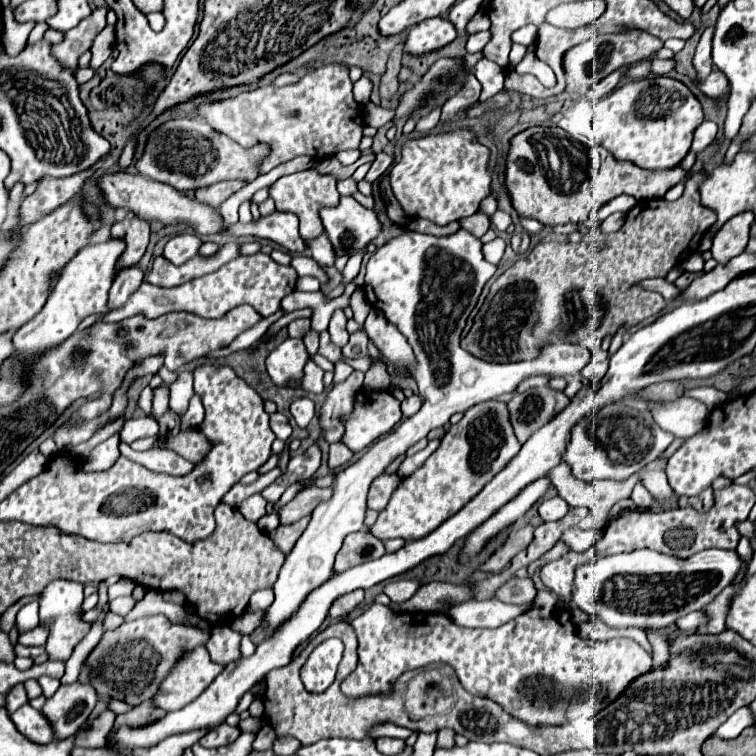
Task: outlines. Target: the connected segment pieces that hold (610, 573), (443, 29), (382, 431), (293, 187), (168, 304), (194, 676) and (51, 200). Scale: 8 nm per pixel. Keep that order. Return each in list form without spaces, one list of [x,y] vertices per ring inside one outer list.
[[[639,549],[631,553],[617,553],[603,557],[595,563],[587,563],[585,567],[577,567],[575,571],[575,591],[571,595],[569,607],[579,607],[591,617],[599,617],[609,627],[641,627],[641,629],[663,629],[673,625],[679,617],[707,607],[741,571],[745,561],[737,551],[721,551],[707,549],[695,553],[687,559],[671,557],[651,549]]]
[[[431,17],[411,27],[407,35],[405,51],[423,55],[427,51],[433,51],[451,43],[455,37],[457,37],[457,29],[453,23],[449,23],[447,17]]]
[[[361,389],[355,411],[347,419],[343,443],[351,451],[369,447],[381,435],[387,435],[401,421],[401,403],[389,391]]]
[[[317,169],[299,171],[293,175],[285,175],[279,179],[279,183],[273,183],[269,187],[269,195],[275,199],[275,207],[279,211],[291,211],[299,217],[299,231],[303,233],[303,239],[315,239],[325,233],[323,221],[319,211],[323,207],[337,207],[339,203],[339,191],[337,191],[337,179],[331,175],[323,175]]]
[[[255,253],[255,255],[241,255],[239,259],[233,259],[231,263],[223,265],[215,273],[191,279],[179,287],[157,287],[151,283],[143,283],[135,295],[131,295],[129,303],[121,307],[119,311],[109,311],[103,321],[121,321],[135,313],[145,313],[147,317],[159,317],[171,311],[191,311],[207,319],[223,317],[229,309],[249,303],[253,305],[263,317],[273,315],[281,309],[281,301],[285,295],[295,291],[297,283],[297,271],[289,265],[279,265],[271,259],[271,255]]]
[[[195,647],[195,651],[187,653],[185,659],[173,667],[171,675],[167,675],[155,695],[155,705],[165,711],[185,707],[197,699],[221,671],[223,667],[209,659],[205,647]]]
[[[99,161],[95,167],[91,167],[91,171],[83,171],[79,175],[71,175],[71,177],[63,177],[63,179],[43,179],[39,183],[37,191],[21,201],[21,221],[19,221],[17,229],[25,227],[29,223],[35,223],[45,213],[67,203],[73,195],[77,195],[81,191],[83,181],[87,177],[91,177],[93,171],[101,165],[103,165],[103,161]]]

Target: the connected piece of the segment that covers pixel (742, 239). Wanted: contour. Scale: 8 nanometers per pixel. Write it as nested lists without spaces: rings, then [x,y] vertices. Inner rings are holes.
[[[743,211],[735,217],[731,217],[713,237],[711,253],[713,259],[719,263],[727,263],[727,259],[743,253],[743,247],[749,241],[749,227],[753,223],[755,215],[751,211]]]

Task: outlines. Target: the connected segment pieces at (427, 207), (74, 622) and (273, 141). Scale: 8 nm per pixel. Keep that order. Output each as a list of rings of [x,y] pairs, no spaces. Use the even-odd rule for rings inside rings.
[[[453,131],[443,135],[429,135],[423,139],[413,139],[403,145],[401,161],[391,169],[391,187],[403,209],[409,217],[425,217],[439,225],[459,221],[463,217],[473,215],[479,209],[479,203],[491,193],[489,183],[491,175],[487,169],[489,149],[481,145],[471,131]]]
[[[51,581],[39,599],[39,617],[41,623],[49,629],[49,637],[45,643],[45,649],[49,653],[51,661],[67,661],[75,649],[75,645],[89,633],[89,629],[93,627],[93,623],[83,621],[83,611],[81,611],[81,603],[83,603],[83,585],[75,583],[75,581]]]
[[[329,63],[317,69],[307,71],[297,83],[283,85],[283,87],[253,87],[247,89],[245,85],[237,85],[237,95],[229,99],[201,99],[197,107],[197,117],[205,123],[209,123],[215,131],[229,135],[233,141],[237,141],[243,147],[251,147],[255,143],[269,143],[273,147],[273,153],[263,161],[263,171],[267,173],[273,167],[277,167],[283,161],[289,161],[297,155],[311,155],[317,159],[331,157],[337,151],[345,149],[357,149],[359,141],[363,137],[363,109],[353,97],[353,81],[349,77],[349,67],[345,63]]]

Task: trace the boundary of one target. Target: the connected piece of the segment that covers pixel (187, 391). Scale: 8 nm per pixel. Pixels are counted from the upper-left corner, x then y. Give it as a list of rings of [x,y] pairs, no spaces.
[[[181,372],[178,379],[170,386],[170,408],[182,416],[186,412],[194,393],[193,373]]]

